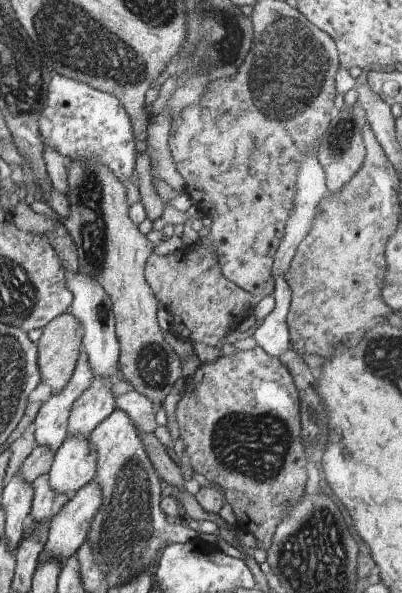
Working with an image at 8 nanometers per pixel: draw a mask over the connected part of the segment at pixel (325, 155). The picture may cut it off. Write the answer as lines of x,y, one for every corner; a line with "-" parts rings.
360,102
353,105
344,104
344,107
333,115
332,120
332,128
328,128
322,136
317,159
327,177
328,193
336,194
354,178
366,159
367,147
363,139
363,127
367,126
367,110
360,106

